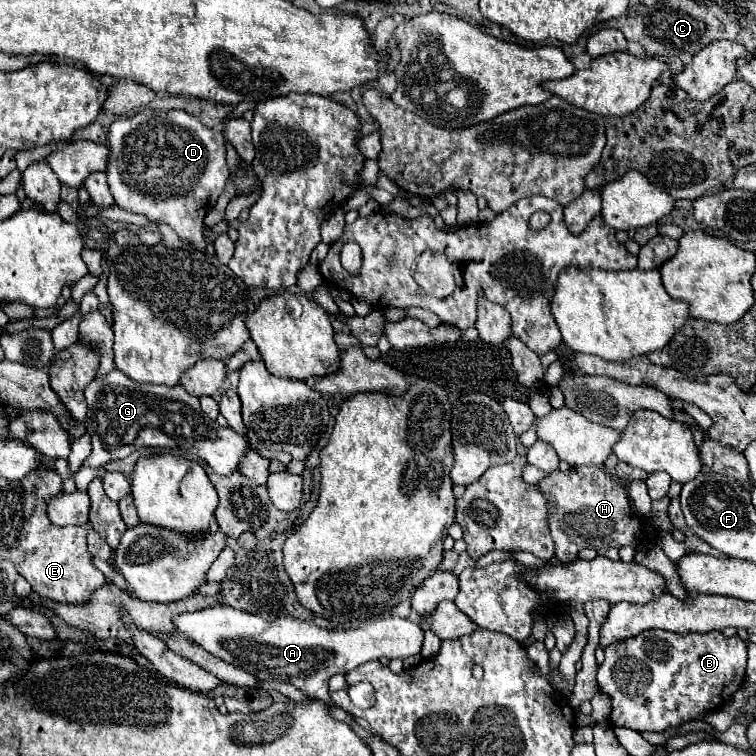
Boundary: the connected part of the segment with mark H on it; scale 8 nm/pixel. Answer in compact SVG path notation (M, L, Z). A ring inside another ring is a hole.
M573 468L569 472L555 470L539 482L541 492L549 500L549 528L555 542L555 556L561 562L577 558L579 550L593 548L599 554L607 548L623 548L633 544L635 548L651 546L657 536L645 532L643 518L635 512L627 488L615 478L605 474L601 468Z

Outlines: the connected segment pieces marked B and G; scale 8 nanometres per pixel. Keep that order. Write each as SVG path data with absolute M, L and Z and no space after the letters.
M649 628L605 648L605 660L597 670L597 684L613 702L613 728L663 734L715 712L727 696L741 688L745 664L747 646L739 636L725 638L719 630L677 634Z
M111 370L103 380L91 380L85 388L85 402L89 404L85 430L91 432L93 440L93 452L85 464L91 468L99 468L109 460L127 458L133 448L157 446L203 458L219 476L231 476L239 470L247 452L247 440L231 428L221 428L209 420L201 412L199 398L189 396L179 384L171 388L139 384L129 380L123 372Z

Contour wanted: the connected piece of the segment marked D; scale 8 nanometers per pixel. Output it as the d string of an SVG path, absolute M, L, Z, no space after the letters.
M145 108L129 118L119 118L109 126L107 132L107 182L115 204L121 210L143 214L153 224L165 222L183 240L195 244L199 250L205 248L203 242L203 218L217 204L219 194L227 182L227 162L225 162L225 138L219 130L209 130L197 116L183 110L153 110Z

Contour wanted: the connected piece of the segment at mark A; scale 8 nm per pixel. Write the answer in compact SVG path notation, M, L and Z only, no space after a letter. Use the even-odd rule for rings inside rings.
M217 606L189 614L181 614L175 620L177 630L189 640L197 642L209 654L225 660L227 664L245 668L259 680L289 682L305 696L329 702L327 682L335 674L347 674L353 668L379 660L379 658L407 658L419 654L423 646L423 632L409 618L384 618L360 622L361 627L327 630L315 624L295 620L289 616L273 622L261 616L231 608Z

